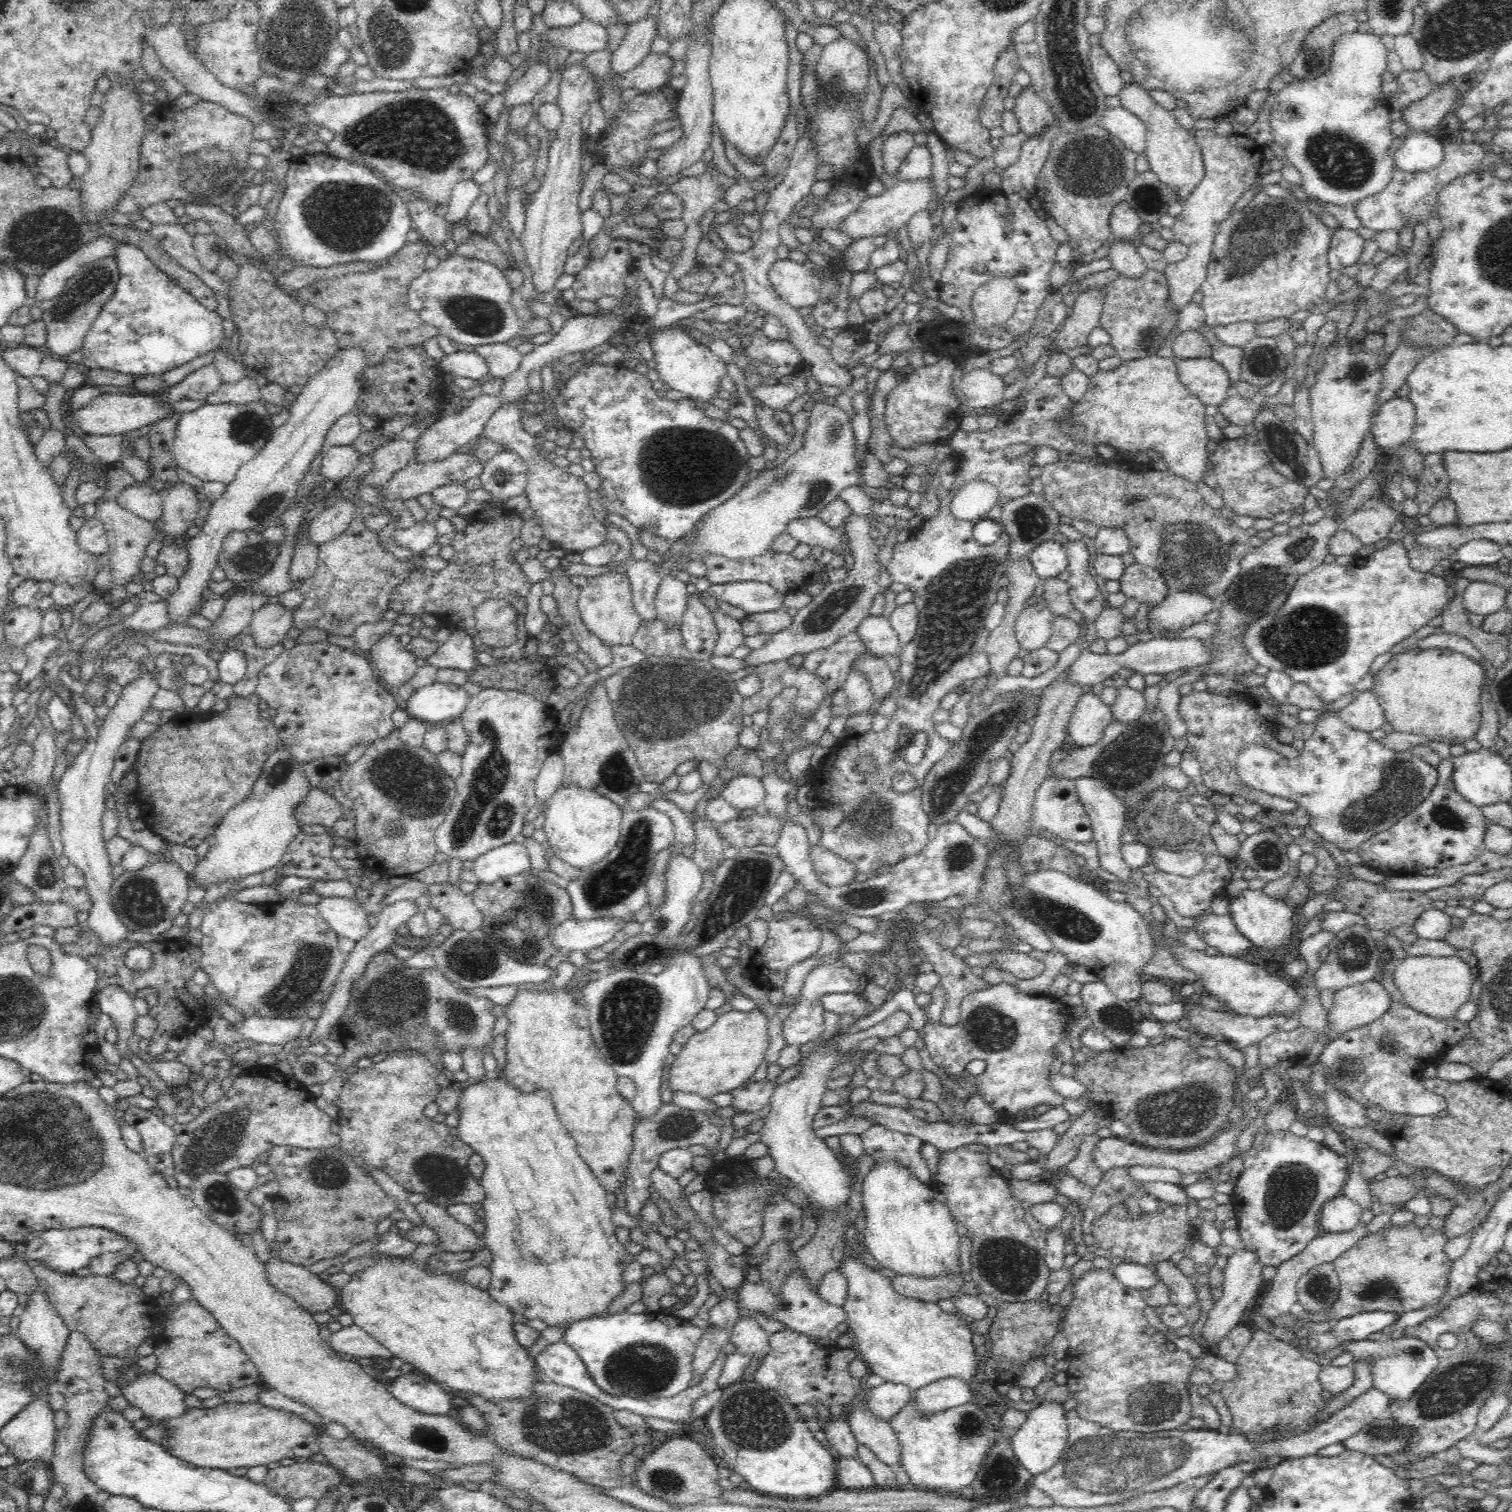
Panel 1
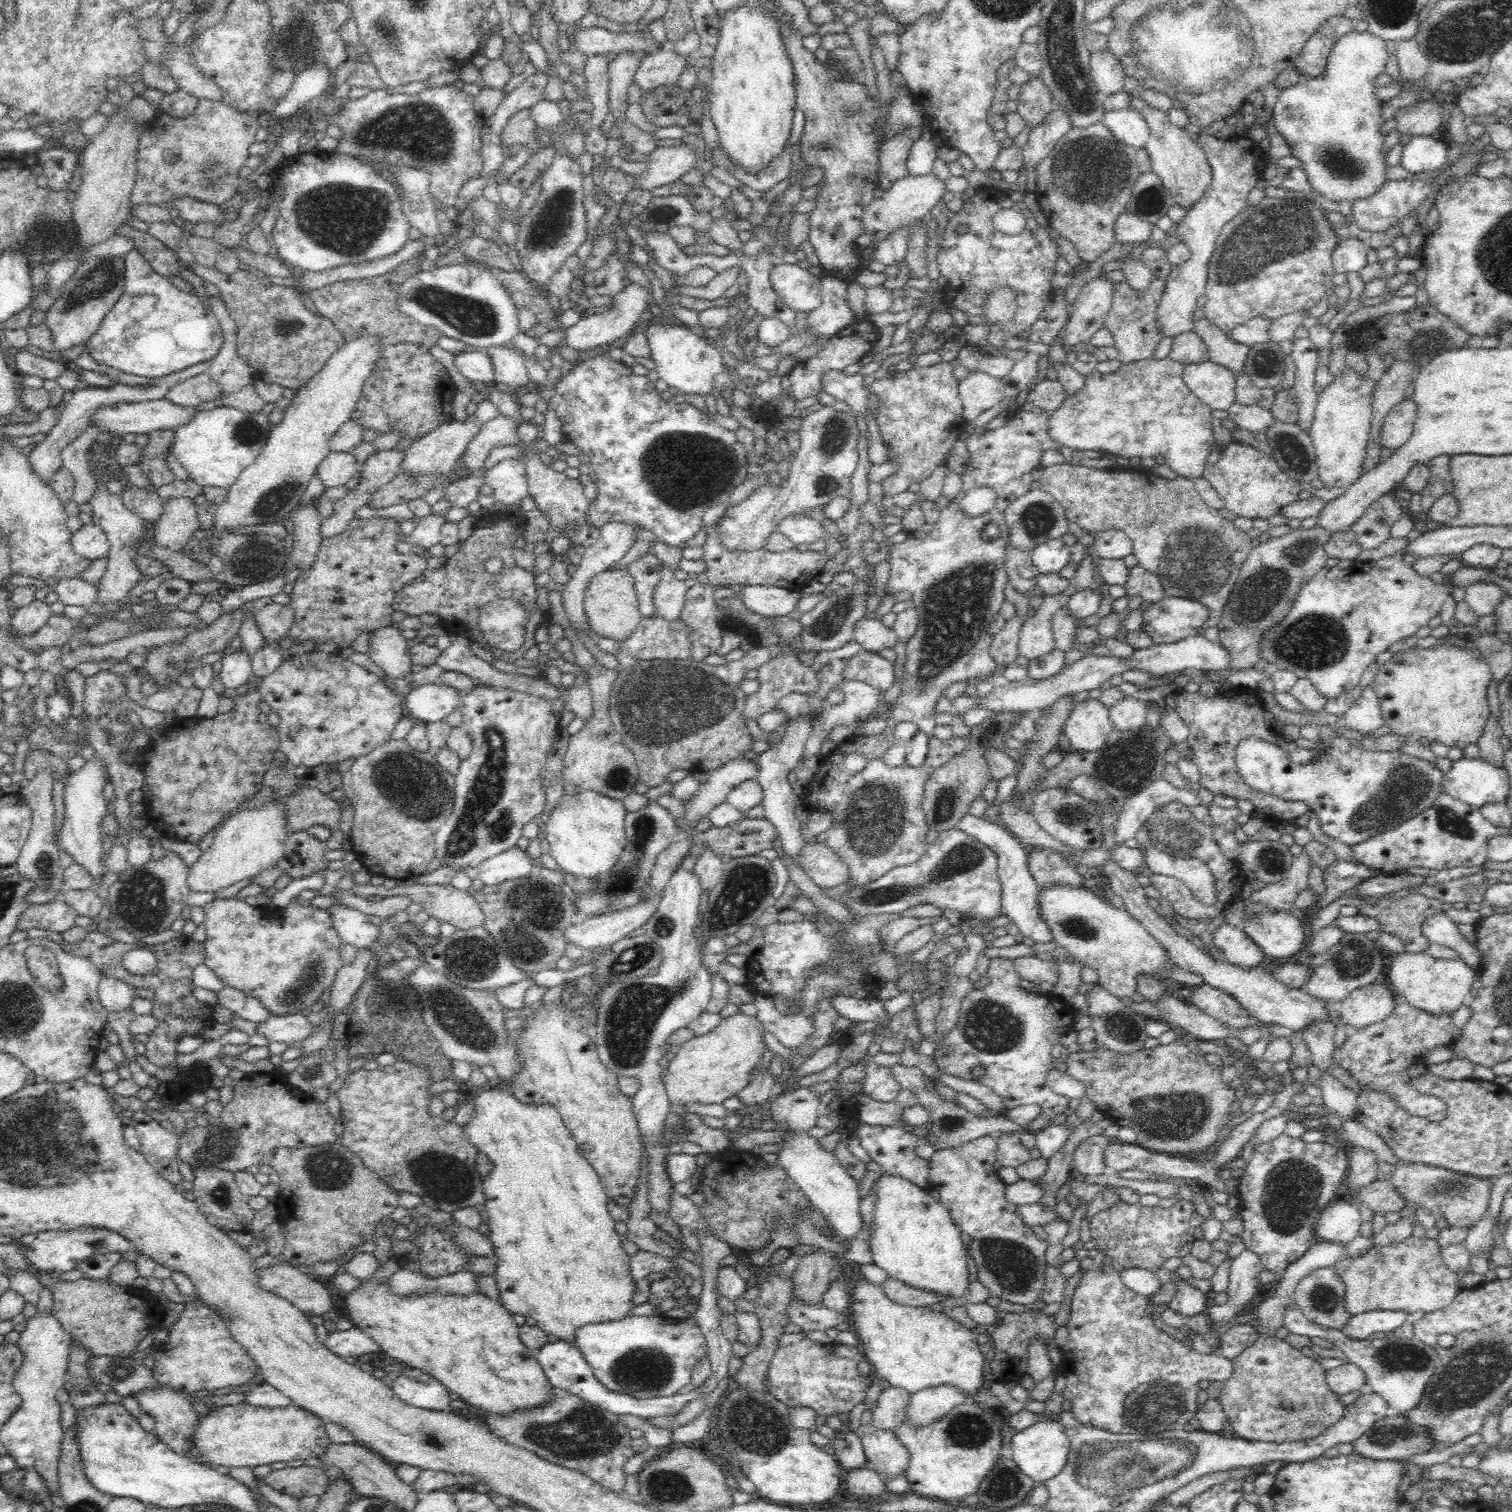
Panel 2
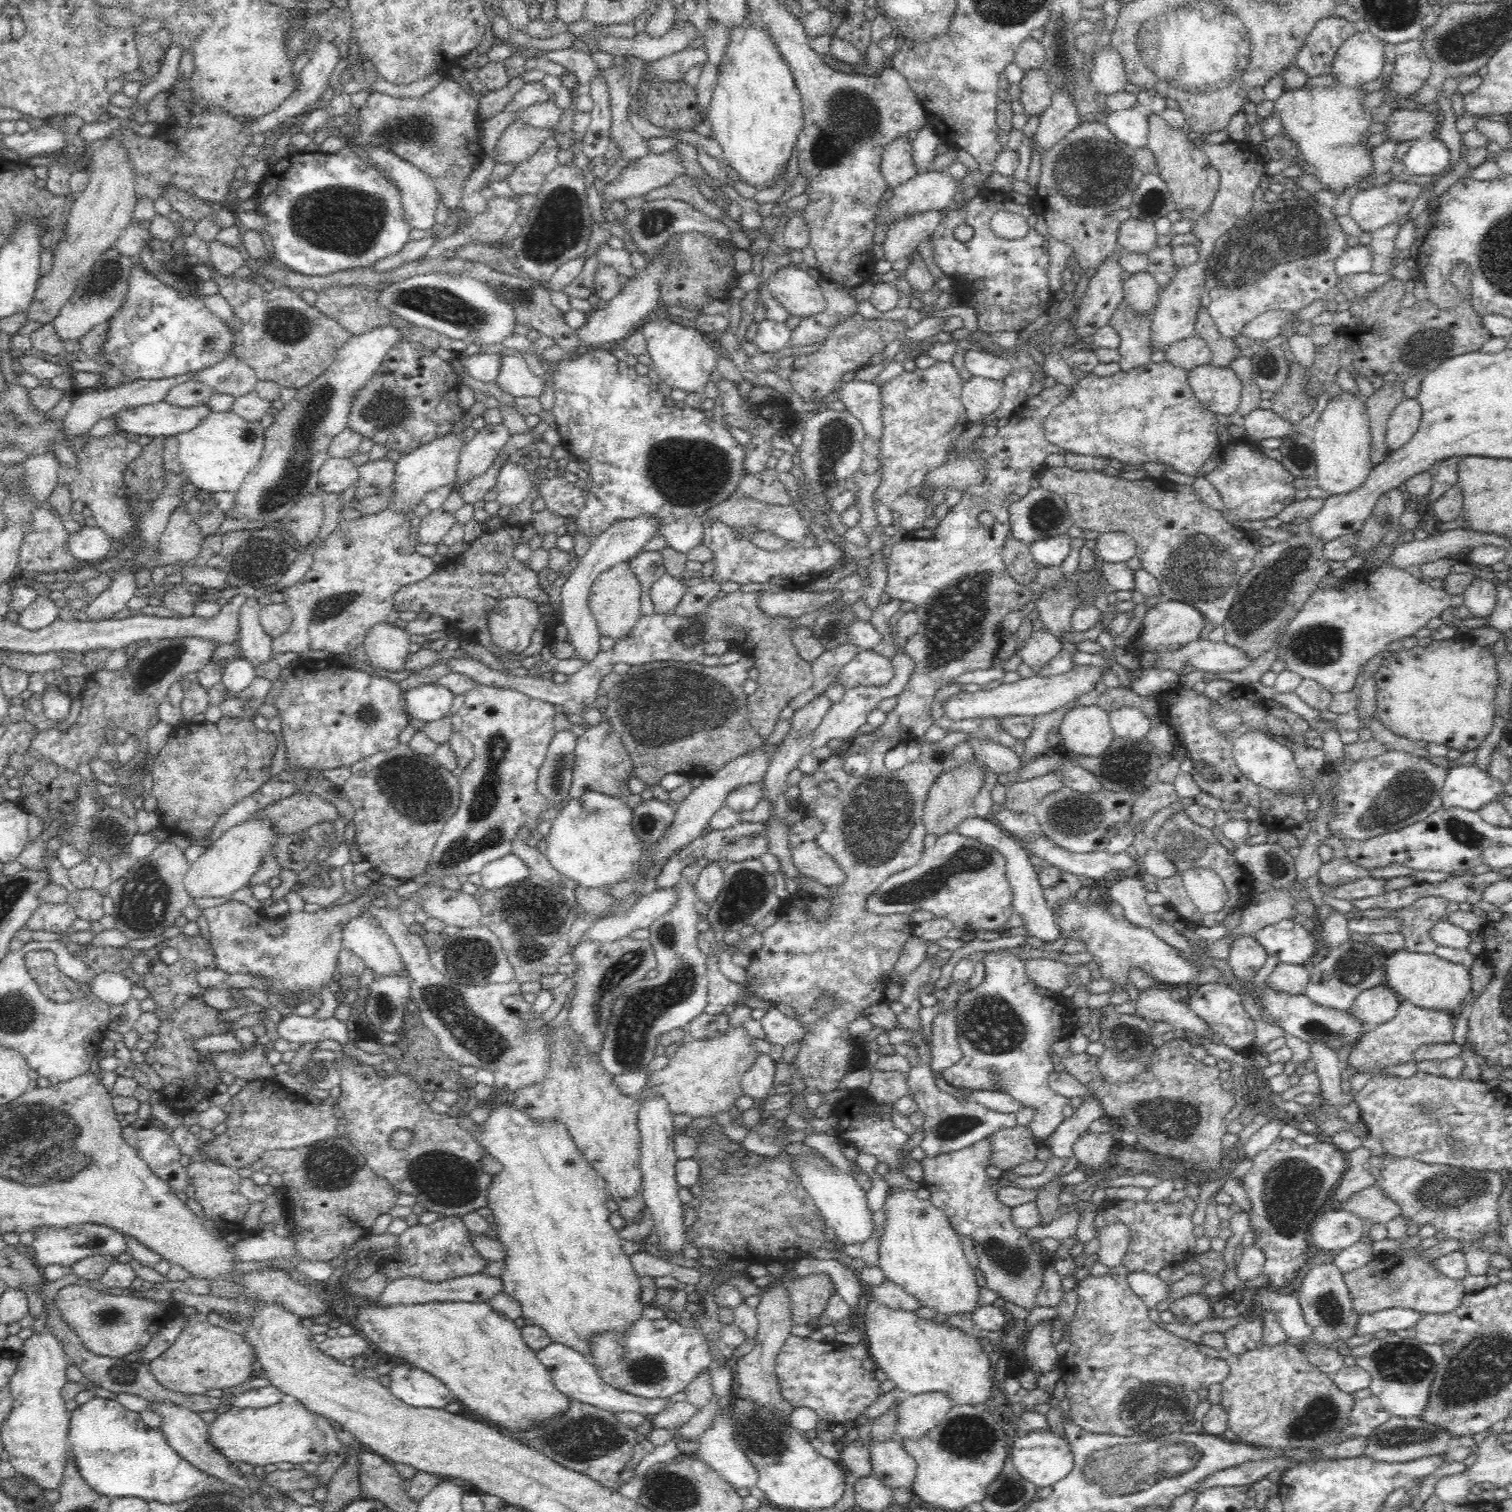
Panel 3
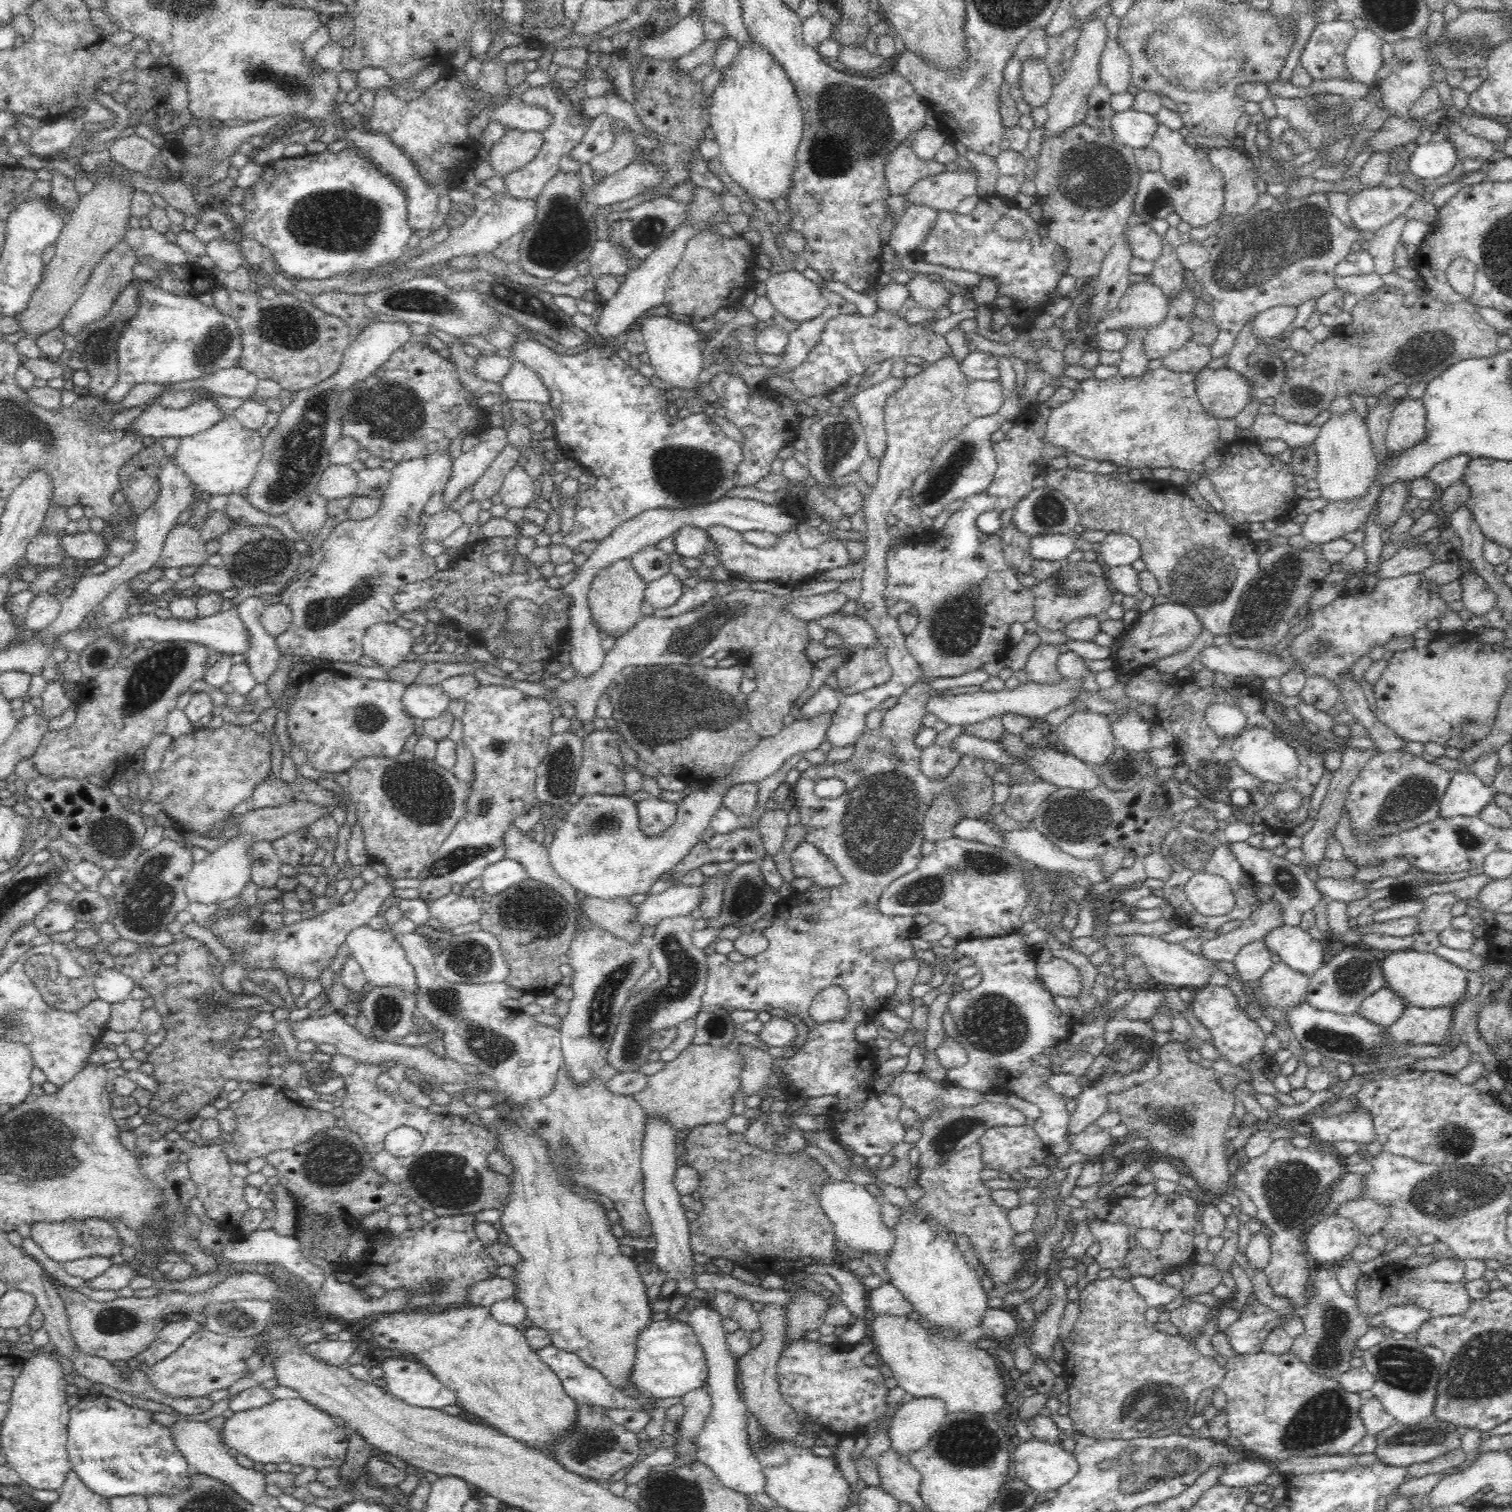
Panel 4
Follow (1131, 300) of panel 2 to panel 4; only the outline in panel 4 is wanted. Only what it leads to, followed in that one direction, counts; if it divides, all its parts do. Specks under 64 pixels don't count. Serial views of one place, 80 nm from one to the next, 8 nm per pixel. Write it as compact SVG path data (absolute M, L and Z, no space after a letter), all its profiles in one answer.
M1129 330L1129 343L1121 350L1119 375L1122 378L1140 378L1148 372L1148 359L1142 349L1142 338L1147 332L1144 330Z

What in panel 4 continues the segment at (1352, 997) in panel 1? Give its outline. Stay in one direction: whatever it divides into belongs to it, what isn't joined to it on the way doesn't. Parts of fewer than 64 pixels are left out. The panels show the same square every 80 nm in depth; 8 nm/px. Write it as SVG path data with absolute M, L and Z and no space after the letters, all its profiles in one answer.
M1384 987L1364 1000L1359 1016L1387 1029L1400 1020L1407 1005L1392 989Z

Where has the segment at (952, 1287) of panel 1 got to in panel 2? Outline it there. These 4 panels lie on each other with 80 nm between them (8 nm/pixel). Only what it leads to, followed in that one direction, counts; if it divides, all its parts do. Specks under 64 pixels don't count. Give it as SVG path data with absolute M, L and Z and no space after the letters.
M892 1278L886 1279L881 1285L884 1297L892 1300L893 1303L909 1307L930 1307L939 1302L940 1297L936 1293L916 1289Z

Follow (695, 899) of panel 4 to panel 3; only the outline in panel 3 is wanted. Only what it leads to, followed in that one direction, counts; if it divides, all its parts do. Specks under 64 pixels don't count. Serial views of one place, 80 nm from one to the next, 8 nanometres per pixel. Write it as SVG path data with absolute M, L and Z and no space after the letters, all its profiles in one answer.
M676 888L657 889L643 896L626 912L596 921L592 929L582 938L588 941L611 942L629 935L635 930L649 929L660 916L672 912L680 904L680 893Z

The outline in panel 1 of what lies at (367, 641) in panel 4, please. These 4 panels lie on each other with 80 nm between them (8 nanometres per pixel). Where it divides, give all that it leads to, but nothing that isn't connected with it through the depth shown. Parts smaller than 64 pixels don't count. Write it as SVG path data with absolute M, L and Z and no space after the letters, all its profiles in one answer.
M389 631L369 650L369 664L387 688L404 684L419 670L416 658L400 643L399 637Z

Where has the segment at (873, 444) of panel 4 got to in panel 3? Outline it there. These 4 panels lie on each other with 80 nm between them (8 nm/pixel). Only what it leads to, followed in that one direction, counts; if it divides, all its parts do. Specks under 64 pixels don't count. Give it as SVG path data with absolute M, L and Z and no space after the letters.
M854 379L850 384L840 382L839 385L840 400L846 405L848 412L863 425L865 435L876 446L882 446L882 438L884 438L882 388L884 384L858 382Z

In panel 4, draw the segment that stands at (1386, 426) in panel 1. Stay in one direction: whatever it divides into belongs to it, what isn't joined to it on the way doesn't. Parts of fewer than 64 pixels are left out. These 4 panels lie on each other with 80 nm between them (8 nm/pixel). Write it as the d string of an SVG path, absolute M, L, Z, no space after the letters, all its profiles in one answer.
M1420 399L1400 401L1391 414L1385 440L1390 456L1402 454L1428 438L1428 410Z

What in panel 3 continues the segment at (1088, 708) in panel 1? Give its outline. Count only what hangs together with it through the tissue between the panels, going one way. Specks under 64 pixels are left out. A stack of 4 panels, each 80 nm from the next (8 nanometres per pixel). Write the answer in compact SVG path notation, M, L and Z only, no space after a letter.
M1098 705L1070 709L1058 726L1062 737L1058 750L1067 756L1098 758L1108 752L1112 741L1116 740L1109 714Z

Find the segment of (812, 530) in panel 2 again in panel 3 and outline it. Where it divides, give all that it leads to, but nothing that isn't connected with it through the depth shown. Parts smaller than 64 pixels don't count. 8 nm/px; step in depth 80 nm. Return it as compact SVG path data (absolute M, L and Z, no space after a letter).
M736 494L730 495L726 500L706 510L702 518L703 522L720 522L734 530L756 528L757 531L769 531L786 541L801 541L811 530L810 522L805 522L794 509L794 505L787 501L780 501L775 505L753 498L740 497Z

